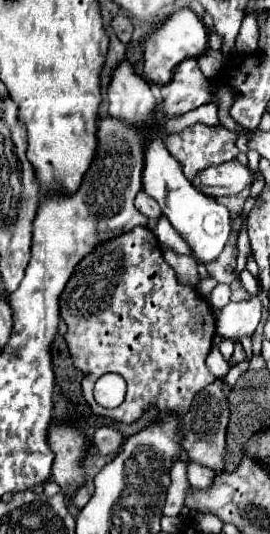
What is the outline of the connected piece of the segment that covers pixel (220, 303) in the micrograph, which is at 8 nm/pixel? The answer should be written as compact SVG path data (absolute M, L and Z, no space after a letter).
M217 284L211 292L211 304L223 308L229 304L229 300L231 300L231 288L227 284Z

